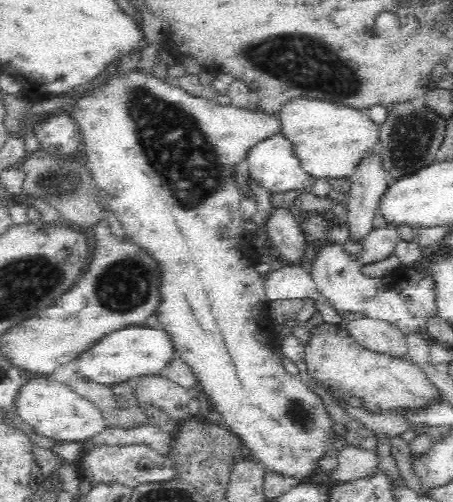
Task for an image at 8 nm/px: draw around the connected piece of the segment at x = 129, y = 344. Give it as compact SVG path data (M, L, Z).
M147 325L125 326L102 335L86 347L75 359L76 375L93 384L112 386L140 375L163 373L166 363L173 357L170 337L157 328Z

